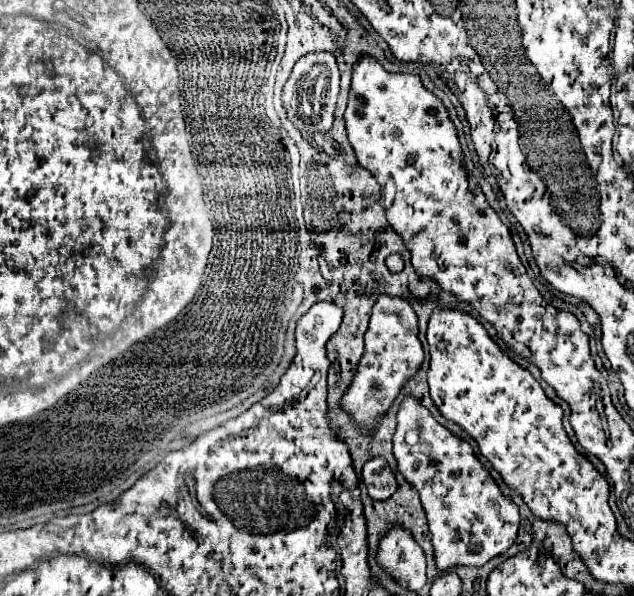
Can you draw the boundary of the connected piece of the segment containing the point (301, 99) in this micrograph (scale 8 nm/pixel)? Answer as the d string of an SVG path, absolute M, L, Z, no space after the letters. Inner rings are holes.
M331 52L305 54L303 58L297 60L283 88L283 106L289 120L301 126L305 132L327 132L333 126L337 92L339 92L339 70L335 64L335 56ZM301 116L303 116L303 124L301 124Z

